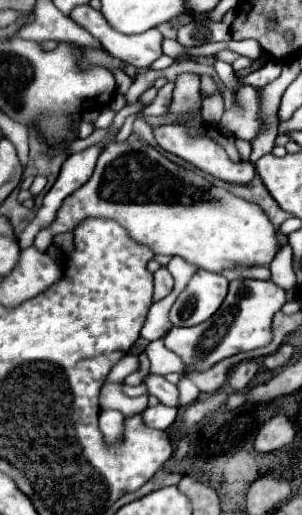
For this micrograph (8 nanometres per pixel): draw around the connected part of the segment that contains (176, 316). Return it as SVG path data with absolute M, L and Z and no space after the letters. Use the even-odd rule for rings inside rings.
M197 270L171 308L169 316L173 326L195 326L205 322L225 300L227 286L229 282L221 274Z

